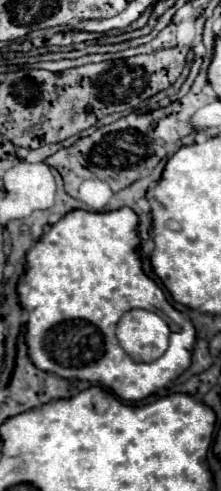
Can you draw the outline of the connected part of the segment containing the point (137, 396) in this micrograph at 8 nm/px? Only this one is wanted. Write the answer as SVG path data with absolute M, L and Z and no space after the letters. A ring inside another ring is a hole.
M124 207L120 211L110 213L88 213L88 211L70 211L56 225L46 229L40 241L26 255L26 275L18 283L20 303L26 311L30 311L28 319L28 351L32 363L42 369L56 373L66 379L80 381L98 381L104 387L112 389L120 399L126 401L142 401L166 387L170 381L180 377L192 361L192 347L196 341L196 331L192 321L184 319L180 311L176 311L164 297L162 289L150 279L142 269L140 259L140 235L138 235L138 215ZM132 309L154 311L160 317L170 319L176 325L176 331L170 331L168 349L152 363L136 363L122 347L116 337L116 325L120 317Z

